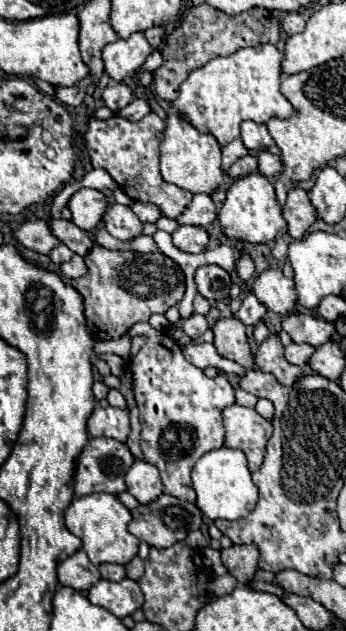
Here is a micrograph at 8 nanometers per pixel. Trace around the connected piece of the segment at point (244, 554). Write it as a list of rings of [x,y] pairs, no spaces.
[[[230,546],[222,550],[222,562],[242,586],[248,586],[258,568],[258,548],[256,546]]]

